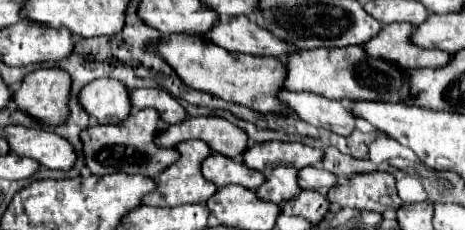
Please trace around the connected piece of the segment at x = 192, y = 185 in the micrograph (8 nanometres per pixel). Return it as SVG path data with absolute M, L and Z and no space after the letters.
M190 139L190 141L182 141L174 147L180 157L174 165L170 165L168 169L164 169L158 175L156 181L156 189L150 191L148 195L142 197L144 205L154 205L154 207L178 207L178 205L186 205L186 203L204 203L206 197L214 195L216 185L208 183L202 173L200 173L200 161L204 161L210 155L210 147L204 141L198 139Z

